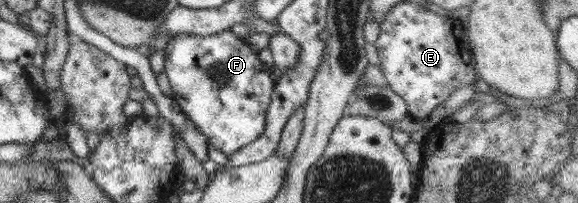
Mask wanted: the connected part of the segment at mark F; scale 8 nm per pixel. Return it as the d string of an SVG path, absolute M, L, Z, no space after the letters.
M230 30L208 36L179 34L167 43L164 60L164 72L172 89L170 98L188 117L188 121L192 121L204 135L209 145L229 156L264 134L265 115L275 81L268 67L260 61L258 53L251 49L248 42L236 38Z

